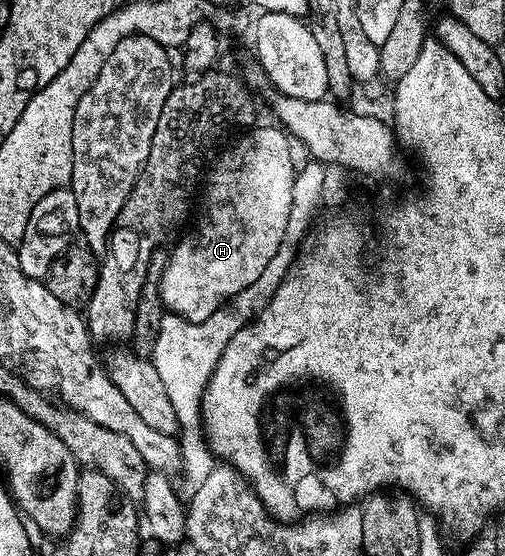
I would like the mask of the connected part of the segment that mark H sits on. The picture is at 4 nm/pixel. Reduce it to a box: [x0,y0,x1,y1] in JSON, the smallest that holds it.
[159,124,296,321]

